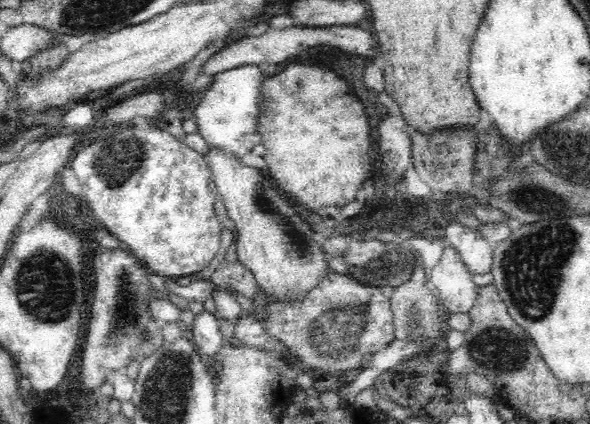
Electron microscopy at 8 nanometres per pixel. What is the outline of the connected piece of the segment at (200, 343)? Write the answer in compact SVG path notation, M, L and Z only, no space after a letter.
M203 309L201 313L194 315L190 336L199 351L212 359L223 342L218 313Z

